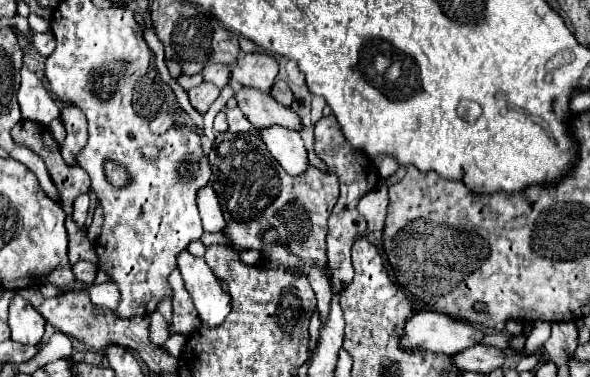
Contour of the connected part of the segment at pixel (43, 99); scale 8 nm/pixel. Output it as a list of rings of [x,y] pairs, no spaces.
[[[25,63],[21,67],[19,107],[21,107],[23,119],[37,121],[41,125],[49,125],[53,119],[59,117],[59,107],[55,99],[47,93],[41,79],[33,71],[29,71]]]

